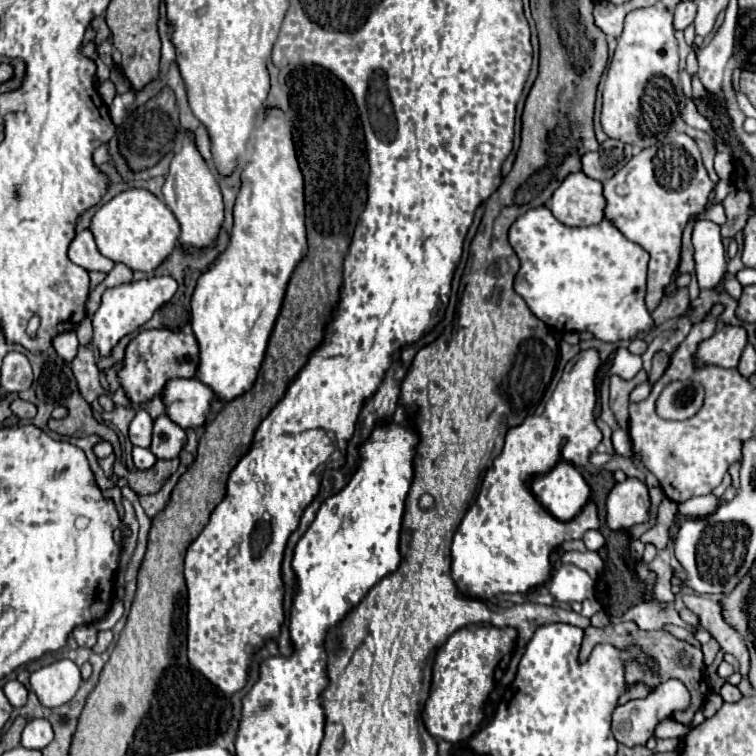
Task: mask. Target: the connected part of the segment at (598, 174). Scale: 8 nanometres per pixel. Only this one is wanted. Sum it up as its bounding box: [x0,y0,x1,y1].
[582,139,632,181]

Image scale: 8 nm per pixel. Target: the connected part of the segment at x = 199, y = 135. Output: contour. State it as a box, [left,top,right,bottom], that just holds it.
[194,127,210,157]

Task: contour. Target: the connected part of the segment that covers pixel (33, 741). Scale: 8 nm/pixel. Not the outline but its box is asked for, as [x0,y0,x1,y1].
[22,719,54,749]

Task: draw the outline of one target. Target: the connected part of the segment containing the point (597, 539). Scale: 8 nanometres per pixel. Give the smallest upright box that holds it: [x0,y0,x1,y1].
[584,531,604,551]

